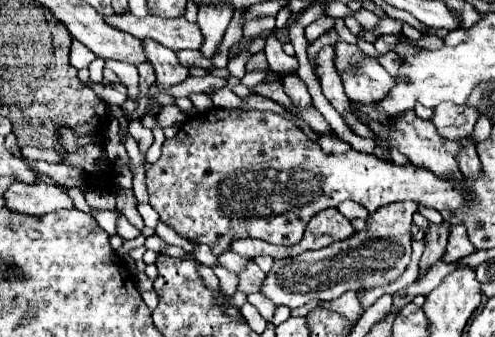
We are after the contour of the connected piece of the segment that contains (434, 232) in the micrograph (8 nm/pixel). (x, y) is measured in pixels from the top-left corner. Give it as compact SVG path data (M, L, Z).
M431 225L427 229L427 249L423 253L423 259L419 263L419 279L431 269L433 263L441 261L443 255L445 255L445 249L447 249L447 237L449 237L449 229L447 227L441 227L441 225Z

